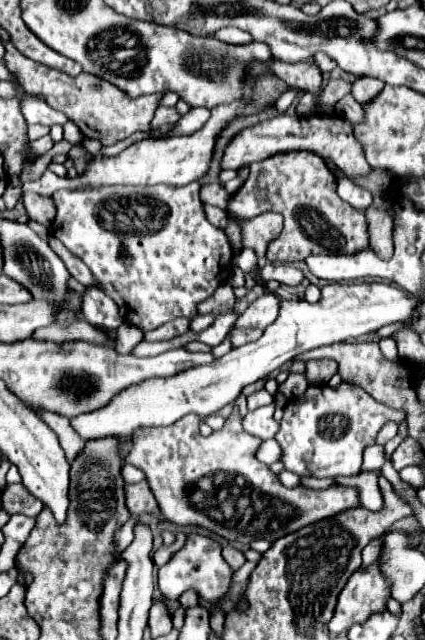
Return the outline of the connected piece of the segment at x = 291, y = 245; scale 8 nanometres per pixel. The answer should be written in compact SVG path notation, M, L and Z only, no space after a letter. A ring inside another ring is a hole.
M284 152L252 164L248 180L228 202L230 222L224 232L232 248L242 248L240 224L268 210L284 216L284 230L270 242L266 252L270 262L296 262L312 254L348 256L368 248L366 212L352 208L336 194L336 176L326 162L312 152Z

